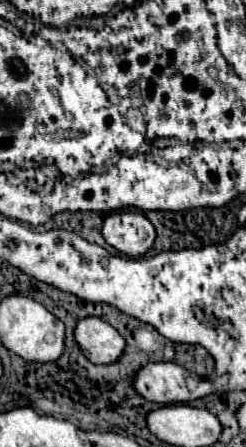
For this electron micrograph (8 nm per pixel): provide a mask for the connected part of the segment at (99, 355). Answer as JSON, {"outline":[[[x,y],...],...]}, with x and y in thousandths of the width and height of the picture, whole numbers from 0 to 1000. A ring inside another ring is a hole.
{"outline":[[[402,709],[321,714],[305,727],[305,763],[370,812],[459,812],[508,776],[484,740]]]}

